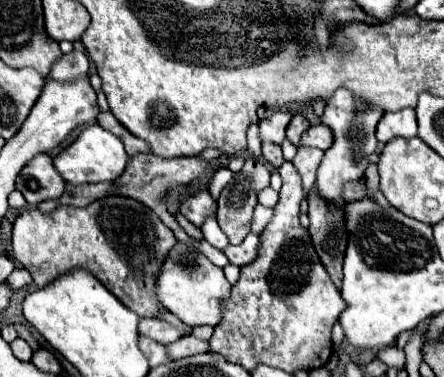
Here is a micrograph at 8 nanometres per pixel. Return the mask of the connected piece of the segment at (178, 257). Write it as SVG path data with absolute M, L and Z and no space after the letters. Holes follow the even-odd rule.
M177 243L169 257L161 267L161 275L157 279L157 297L159 301L177 315L183 323L197 327L197 325L211 325L217 327L221 321L221 303L229 299L231 285L223 275L223 269L213 265L203 253L197 249ZM191 321L191 323L189 323Z

